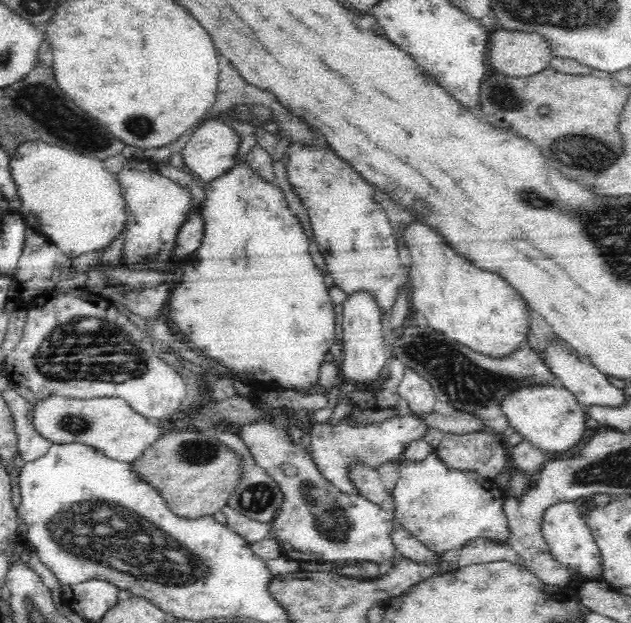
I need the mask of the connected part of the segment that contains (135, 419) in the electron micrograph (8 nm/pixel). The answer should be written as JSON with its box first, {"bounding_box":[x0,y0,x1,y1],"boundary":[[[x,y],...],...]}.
{"bounding_box":[29,395,163,462],"boundary":[[[49,395],[29,409],[29,420],[36,433],[53,444],[81,443],[93,447],[114,461],[133,462],[163,433],[154,420],[136,413],[124,400],[113,397],[68,399]]]}

